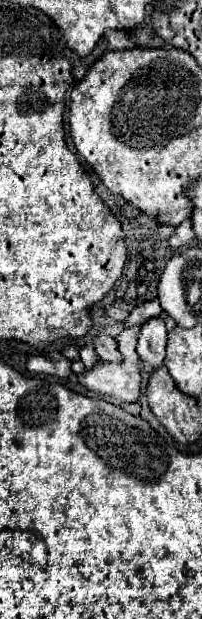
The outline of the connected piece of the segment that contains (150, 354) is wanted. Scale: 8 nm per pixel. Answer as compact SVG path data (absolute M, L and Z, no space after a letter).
M162 317L144 321L138 335L138 355L150 367L160 367L166 353L166 325Z

